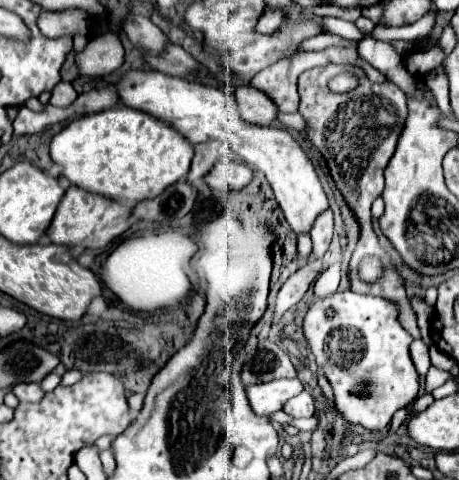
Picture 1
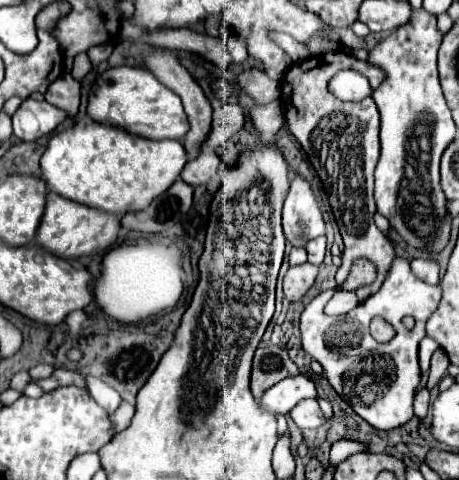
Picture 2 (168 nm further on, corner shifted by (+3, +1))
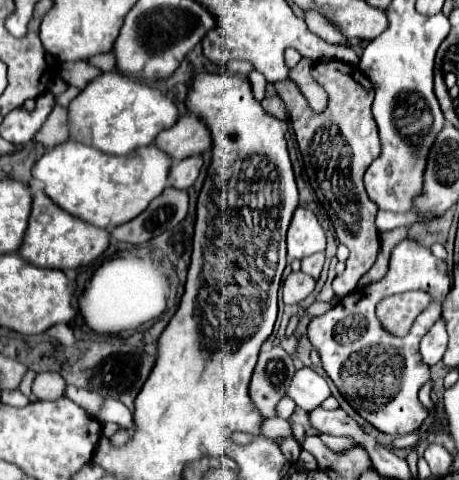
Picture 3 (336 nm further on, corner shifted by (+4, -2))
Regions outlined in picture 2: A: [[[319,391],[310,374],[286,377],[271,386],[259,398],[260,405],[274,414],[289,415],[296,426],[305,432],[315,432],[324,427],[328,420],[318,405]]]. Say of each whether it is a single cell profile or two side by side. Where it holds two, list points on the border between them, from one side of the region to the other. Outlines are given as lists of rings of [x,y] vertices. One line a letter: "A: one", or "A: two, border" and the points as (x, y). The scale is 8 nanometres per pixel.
A: two, border (316, 399), (313, 397), (303, 399), (287, 414)

